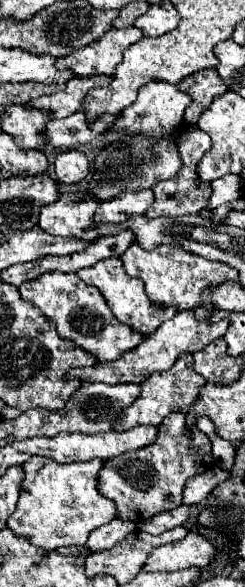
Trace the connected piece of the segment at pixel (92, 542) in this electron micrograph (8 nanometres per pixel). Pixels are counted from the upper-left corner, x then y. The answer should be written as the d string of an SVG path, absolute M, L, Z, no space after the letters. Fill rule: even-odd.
M114 519L108 525L102 525L98 529L94 529L88 537L88 549L90 551L106 551L112 549L116 543L120 543L128 533L136 531L138 525L134 521L122 521L122 519Z

